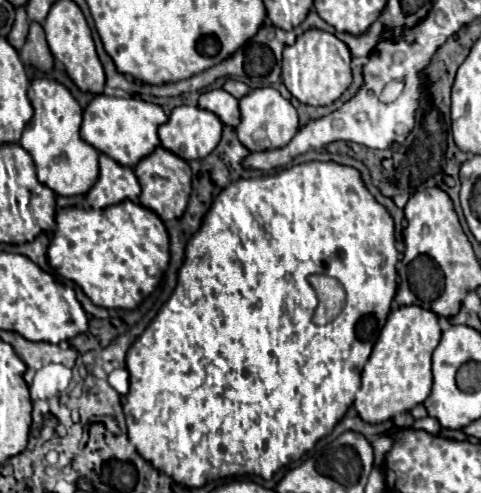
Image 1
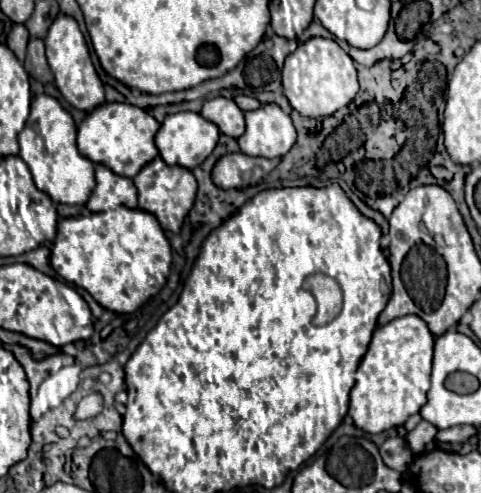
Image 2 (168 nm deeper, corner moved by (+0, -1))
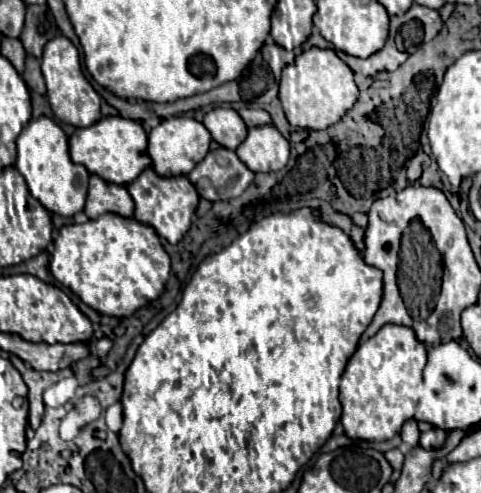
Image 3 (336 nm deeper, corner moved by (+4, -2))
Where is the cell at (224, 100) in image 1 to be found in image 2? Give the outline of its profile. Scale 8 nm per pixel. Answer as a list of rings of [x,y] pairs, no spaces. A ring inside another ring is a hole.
[[[226,97],[208,99],[200,111],[200,115],[214,125],[218,125],[220,133],[238,139],[244,133],[244,111]]]

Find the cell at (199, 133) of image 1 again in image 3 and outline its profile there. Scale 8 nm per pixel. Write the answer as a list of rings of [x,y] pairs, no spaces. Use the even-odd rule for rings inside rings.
[[[174,116],[168,120],[162,120],[156,128],[152,128],[148,136],[148,154],[152,158],[152,168],[160,176],[180,176],[188,174],[208,152],[212,142],[210,132],[206,126],[194,118],[188,116]]]

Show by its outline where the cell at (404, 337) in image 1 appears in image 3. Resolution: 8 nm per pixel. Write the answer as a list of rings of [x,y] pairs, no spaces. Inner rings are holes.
[[[386,324],[376,336],[362,342],[354,356],[348,360],[340,382],[340,402],[342,402],[342,426],[346,436],[358,440],[390,440],[406,420],[414,416],[414,410],[422,394],[422,370],[426,366],[426,346],[420,342],[412,328],[402,324]]]

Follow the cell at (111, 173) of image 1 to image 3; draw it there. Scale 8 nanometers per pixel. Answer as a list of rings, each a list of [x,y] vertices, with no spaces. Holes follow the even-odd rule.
[[[92,174],[84,212],[88,218],[98,218],[100,214],[106,214],[106,212],[114,212],[114,214],[132,218],[134,202],[132,202],[132,196],[128,194],[126,186],[110,184],[110,182],[102,180],[100,176]]]

